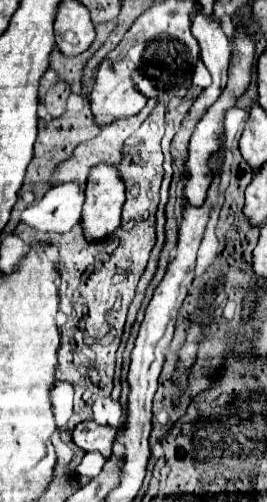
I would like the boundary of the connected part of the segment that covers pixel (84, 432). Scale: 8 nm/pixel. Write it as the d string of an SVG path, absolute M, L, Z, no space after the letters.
M90 420L90 422L80 422L72 430L72 440L78 448L82 448L86 452L98 450L98 452L102 452L102 456L110 458L112 444L116 440L116 432L118 430L112 426L102 426L102 424L96 424L94 420Z

